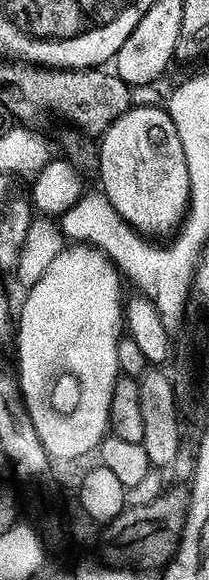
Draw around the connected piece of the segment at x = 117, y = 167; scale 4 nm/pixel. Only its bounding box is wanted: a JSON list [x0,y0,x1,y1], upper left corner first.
[99,109,189,236]

